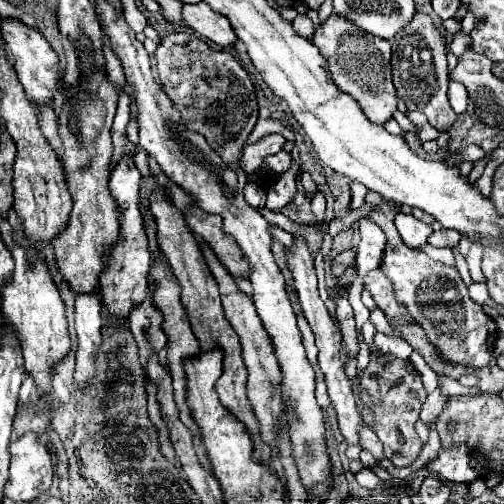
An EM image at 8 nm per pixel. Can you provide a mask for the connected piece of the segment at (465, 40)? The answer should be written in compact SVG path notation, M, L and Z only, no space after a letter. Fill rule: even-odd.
M459 34L459 36L455 36L455 40L447 46L447 52L451 52L451 54L455 54L457 58L471 46L471 40L469 40L471 36L467 34L467 36L463 36L463 34Z

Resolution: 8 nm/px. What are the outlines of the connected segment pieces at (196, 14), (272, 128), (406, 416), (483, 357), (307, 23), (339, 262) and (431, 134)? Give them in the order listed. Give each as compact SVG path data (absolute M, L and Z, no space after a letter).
M187 4L183 8L183 18L189 28L193 28L197 34L209 38L219 48L231 48L237 42L237 36L229 24L229 20L223 14L217 14L209 8L209 4Z
M259 118L259 122L255 124L255 128L253 128L253 132L251 132L249 140L247 140L247 144L253 144L253 142L261 140L261 138L267 136L267 134L281 134L281 136L285 136L287 140L295 140L295 132L293 132L291 128L285 128L279 120Z
M381 354L381 360L387 366L381 366L377 358L371 356L371 364L367 366L365 374L361 376L361 384L373 398L373 416L375 416L375 434L383 442L385 456L399 468L411 466L423 450L423 442L415 432L415 420L419 418L419 410L427 392L423 388L421 376L415 374L415 368L409 360L399 360L389 354Z
M383 202L371 216L371 220L381 226L387 236L381 270L393 282L395 296L399 296L399 300L407 304L407 310L411 312L413 320L425 330L429 342L439 348L441 356L449 356L449 360L461 360L463 356L463 360L473 368L487 366L491 362L491 352L497 340L495 320L487 316L483 308L469 298L467 286L463 284L457 268L439 264L427 254L411 250L401 242L401 236L393 224L396 215L397 204Z
M301 14L301 16L297 16L297 18L293 20L293 28L295 28L303 38L307 38L307 40L313 38L315 26L313 26L313 22L311 22L305 14Z
M345 250L345 252L337 254L337 256L331 260L333 276L341 276L353 262L355 262L355 250Z
M415 124L415 138L419 140L419 142L427 142L427 140L435 140L441 134L437 129L429 126L429 124L423 124L423 126L419 126L419 124Z

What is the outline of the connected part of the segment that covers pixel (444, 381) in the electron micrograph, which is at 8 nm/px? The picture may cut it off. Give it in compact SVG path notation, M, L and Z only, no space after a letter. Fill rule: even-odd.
M439 376L439 390L443 396L458 396L467 394L480 394L477 387L466 387L449 376Z

